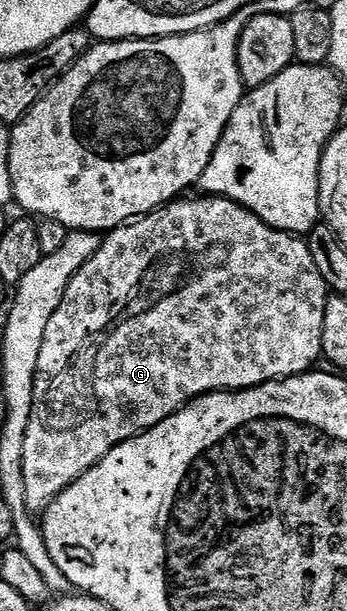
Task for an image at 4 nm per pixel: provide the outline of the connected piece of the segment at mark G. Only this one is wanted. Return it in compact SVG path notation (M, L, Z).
M182 196L174 201L167 202L165 205L160 206L159 209L152 210L149 214L143 214L140 218L134 218L133 221L117 227L116 230L108 231L104 235L99 252L95 252L95 256L91 256L91 260L87 260L87 264L83 264L83 268L79 268L77 275L67 284L63 300L59 304L59 308L55 308L55 316L51 316L51 321L47 324L47 332L43 332L39 364L33 377L33 403L31 404L31 418L27 424L27 440L23 443L22 462L25 507L30 512L36 512L36 510L37 512L43 512L57 495L66 490L75 480L84 476L92 466L99 464L99 460L103 460L103 456L107 456L107 452L111 452L116 446L127 441L128 438L133 438L137 434L143 433L144 430L155 428L155 424L159 424L164 418L169 418L176 410L180 410L181 407L186 406L193 399L200 398L202 394L216 394L222 390L250 390L251 387L261 386L265 382L275 382L283 378L296 378L299 374L310 373L316 367L313 365L319 362L321 358L321 341L323 340L323 316L325 315L327 300L331 297L331 291L323 280L323 276L319 276L319 268L315 268L315 260L311 257L311 248L308 241L296 234L288 234L285 230L271 228L266 222L259 220L259 216L255 216L250 210L235 204L229 198L189 197Z

